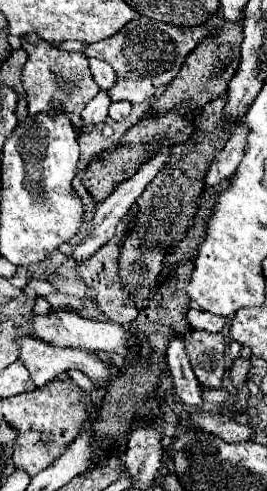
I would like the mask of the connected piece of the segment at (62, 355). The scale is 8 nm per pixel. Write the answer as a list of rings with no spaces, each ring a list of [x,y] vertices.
[[[22,336],[18,340],[18,348],[20,348],[20,354],[18,354],[18,360],[24,362],[26,370],[30,372],[32,380],[36,386],[42,386],[44,382],[50,382],[54,380],[58,374],[66,372],[68,368],[76,368],[76,370],[82,370],[84,374],[88,374],[96,386],[100,386],[100,394],[106,392],[106,382],[110,380],[110,368],[108,364],[104,364],[100,360],[100,356],[96,354],[90,354],[86,350],[78,350],[78,348],[60,348],[60,346],[52,346],[52,344],[46,344],[44,340],[36,340],[32,336]]]

